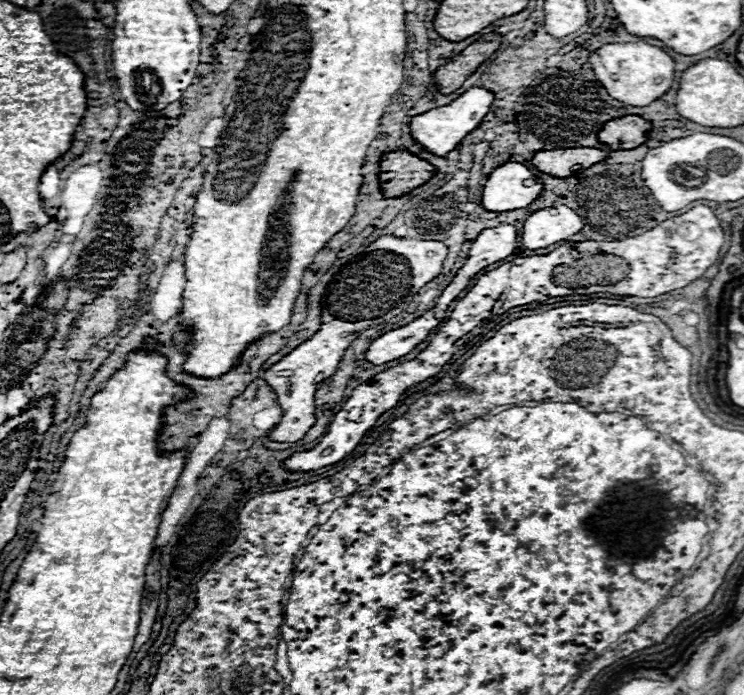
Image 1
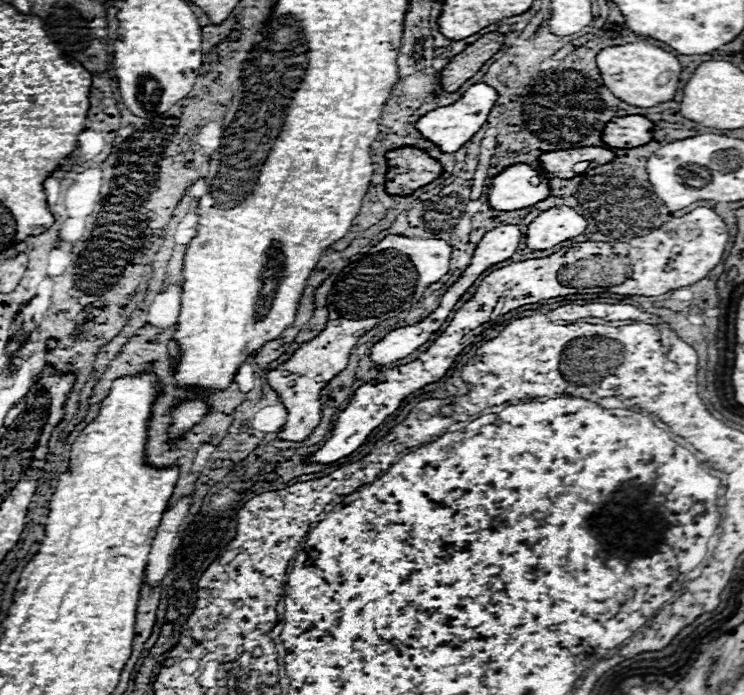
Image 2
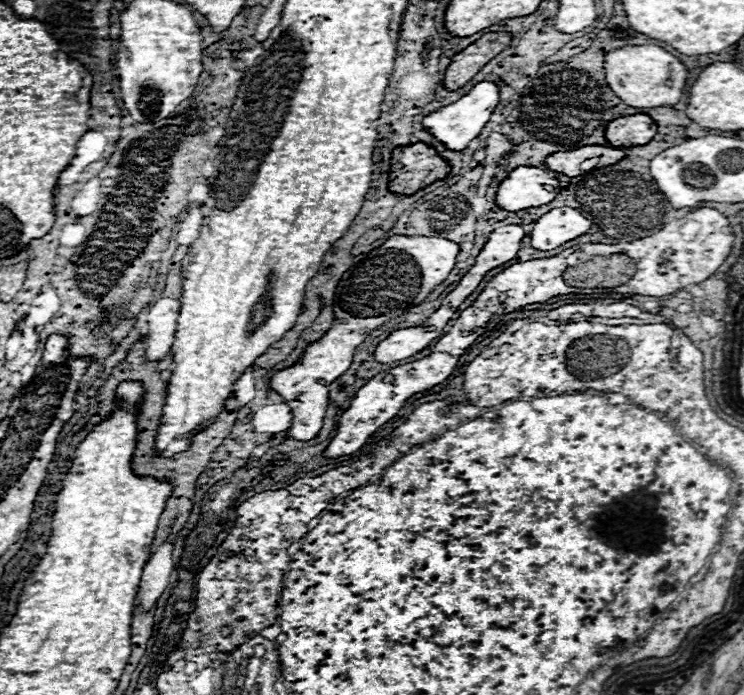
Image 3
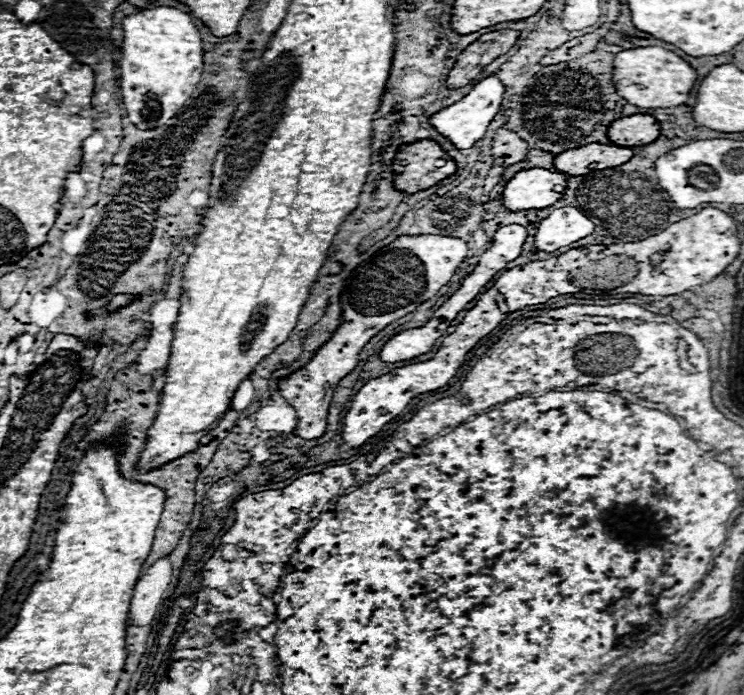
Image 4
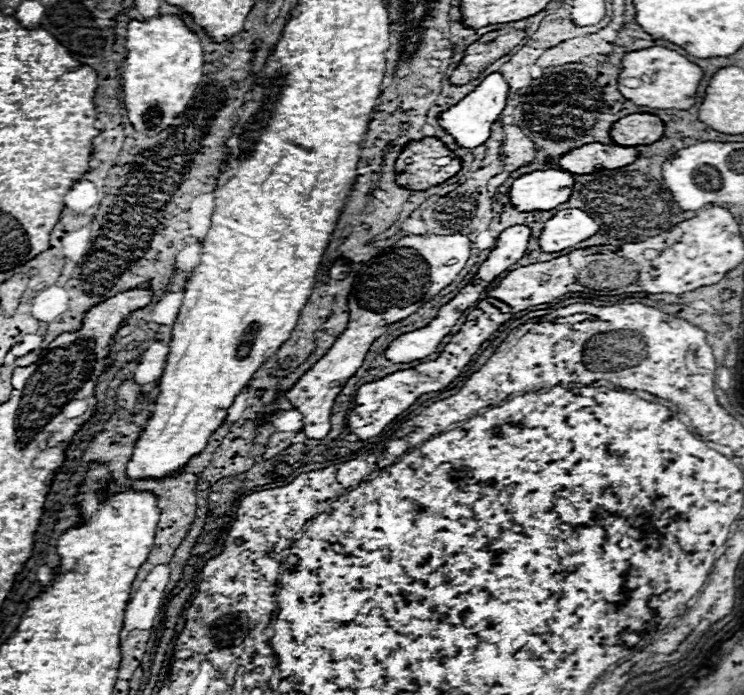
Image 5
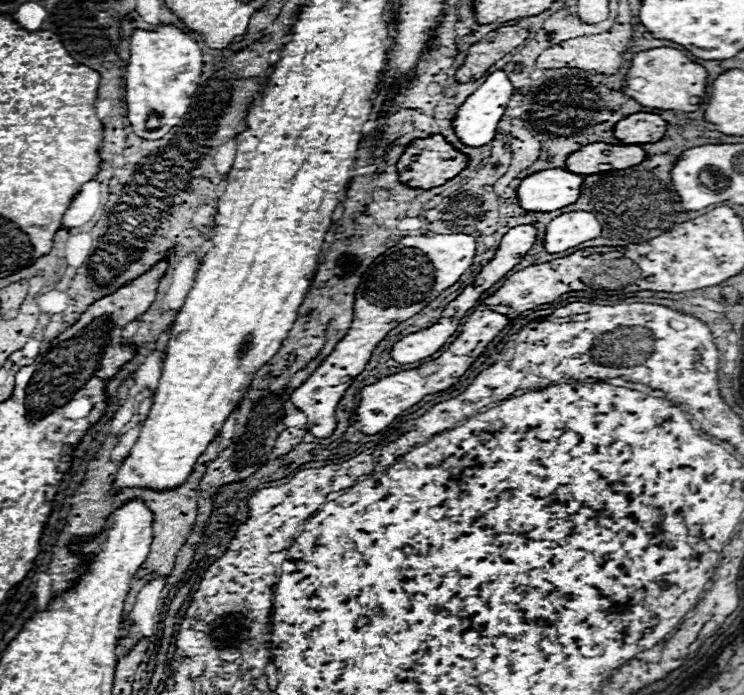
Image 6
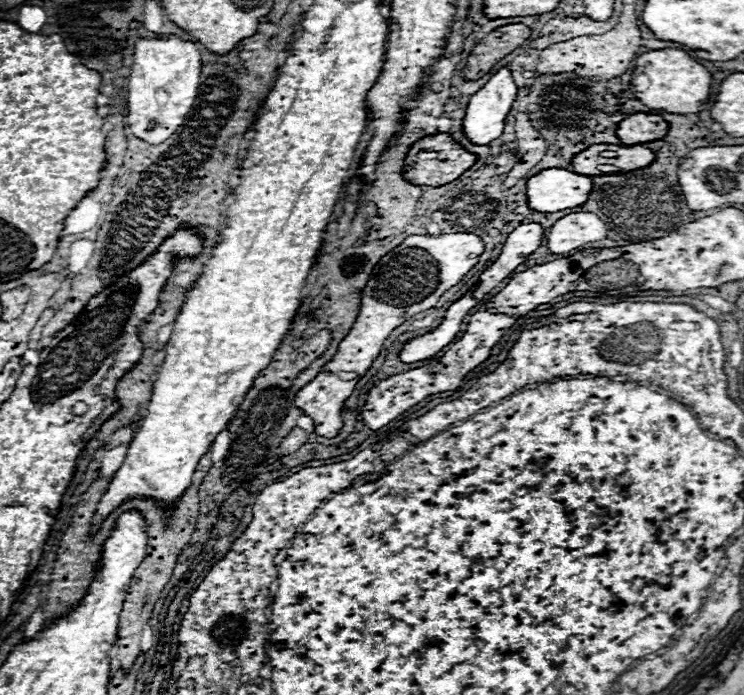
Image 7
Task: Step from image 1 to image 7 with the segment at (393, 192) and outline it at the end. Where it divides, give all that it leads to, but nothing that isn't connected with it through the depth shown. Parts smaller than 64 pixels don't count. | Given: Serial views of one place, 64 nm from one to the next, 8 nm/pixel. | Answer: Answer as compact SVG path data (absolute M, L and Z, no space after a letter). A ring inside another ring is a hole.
M432 134L432 136L426 136L426 138L420 138L416 140L406 158L404 158L404 166L402 166L402 176L406 182L414 184L414 186L444 186L452 180L456 180L462 172L466 172L472 164L476 162L476 156L466 152L460 144L456 144L450 134ZM418 152L436 152L438 156L432 158L432 160L418 160Z

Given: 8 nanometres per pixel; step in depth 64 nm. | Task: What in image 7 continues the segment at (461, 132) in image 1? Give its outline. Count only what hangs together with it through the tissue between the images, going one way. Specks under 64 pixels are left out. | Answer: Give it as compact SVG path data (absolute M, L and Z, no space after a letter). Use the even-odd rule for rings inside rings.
M508 68L498 70L476 94L470 96L468 106L466 106L466 114L462 118L462 132L464 136L472 142L472 144L490 144L494 138L498 138L504 130L504 120L512 108L512 102L516 100L518 88L510 76Z

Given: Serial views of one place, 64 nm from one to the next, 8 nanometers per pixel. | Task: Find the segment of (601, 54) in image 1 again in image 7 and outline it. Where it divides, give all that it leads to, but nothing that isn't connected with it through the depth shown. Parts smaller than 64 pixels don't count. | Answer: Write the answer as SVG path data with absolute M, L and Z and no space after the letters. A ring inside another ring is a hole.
M664 48L664 50L650 50L636 58L636 66L632 76L646 74L650 80L650 86L644 92L636 92L636 98L654 110L674 112L674 114L696 114L702 110L702 104L710 98L710 86L712 76L710 72L692 60L684 50L678 48Z

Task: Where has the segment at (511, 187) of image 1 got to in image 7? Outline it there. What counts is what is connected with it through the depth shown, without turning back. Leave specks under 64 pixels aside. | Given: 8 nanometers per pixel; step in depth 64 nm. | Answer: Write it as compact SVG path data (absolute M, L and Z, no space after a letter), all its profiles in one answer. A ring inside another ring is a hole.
M548 168L528 178L526 200L536 212L558 212L580 206L592 190L590 176L564 168Z

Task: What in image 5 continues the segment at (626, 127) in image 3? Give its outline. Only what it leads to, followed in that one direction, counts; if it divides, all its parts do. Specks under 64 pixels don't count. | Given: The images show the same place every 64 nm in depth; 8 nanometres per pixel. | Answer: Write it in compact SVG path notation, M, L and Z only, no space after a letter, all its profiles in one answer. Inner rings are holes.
M630 114L614 122L610 130L612 142L620 146L640 146L654 144L664 134L664 122L652 114Z

